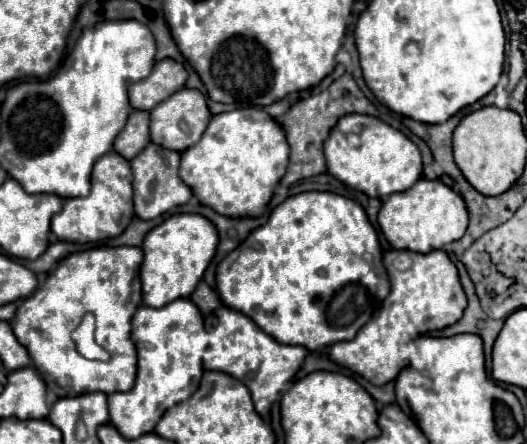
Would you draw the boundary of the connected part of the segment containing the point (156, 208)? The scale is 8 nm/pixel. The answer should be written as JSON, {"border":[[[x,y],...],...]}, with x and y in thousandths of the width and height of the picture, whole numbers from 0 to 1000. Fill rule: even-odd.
{"border":[[[283,322],[252,363],[252,430],[256,430],[256,484],[271,498],[294,493],[313,475],[351,462],[362,444],[362,426],[340,403],[340,345],[309,336],[294,322]]]}

